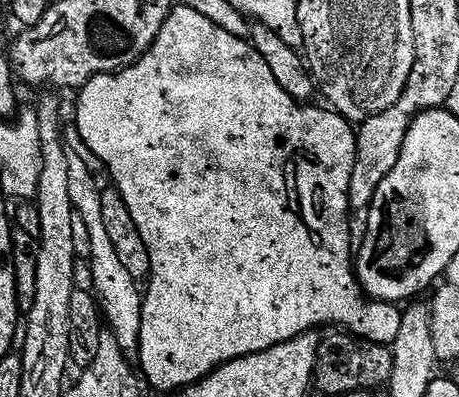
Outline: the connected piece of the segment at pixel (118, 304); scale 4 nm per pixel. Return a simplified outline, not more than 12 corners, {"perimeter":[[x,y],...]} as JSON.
{"perimeter":[[77,159],[67,179],[89,236],[104,324],[119,347],[141,343],[142,290],[103,224],[102,186]]}

